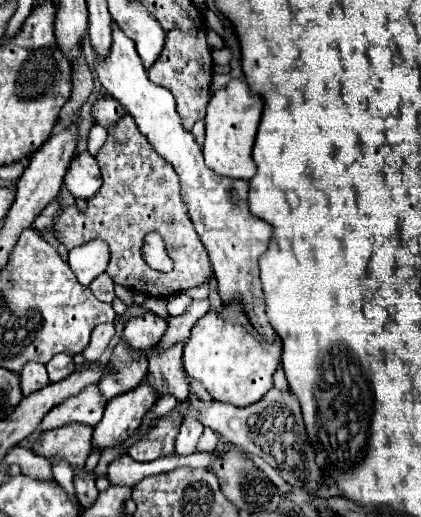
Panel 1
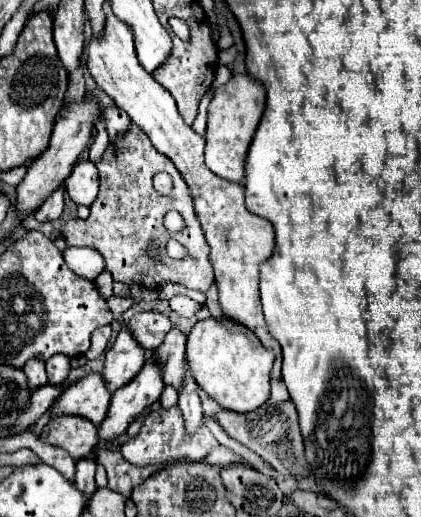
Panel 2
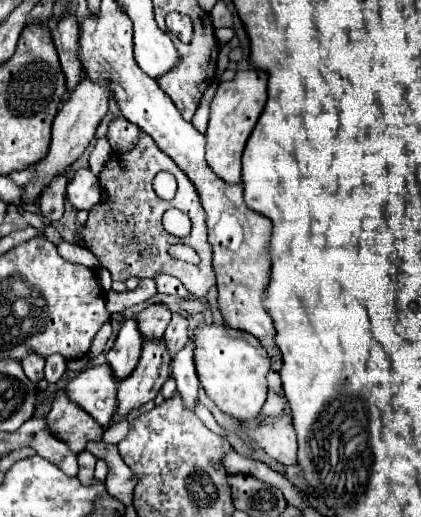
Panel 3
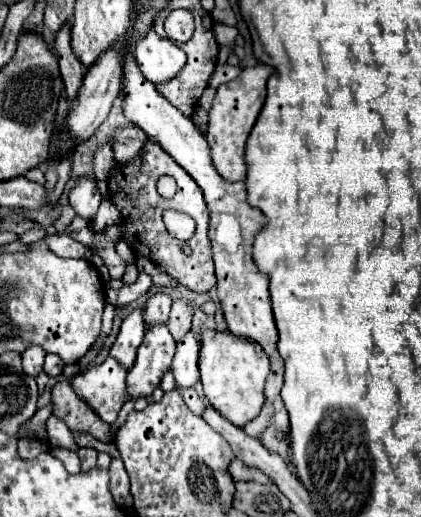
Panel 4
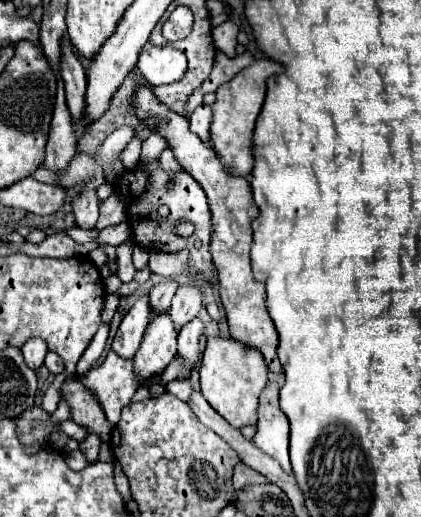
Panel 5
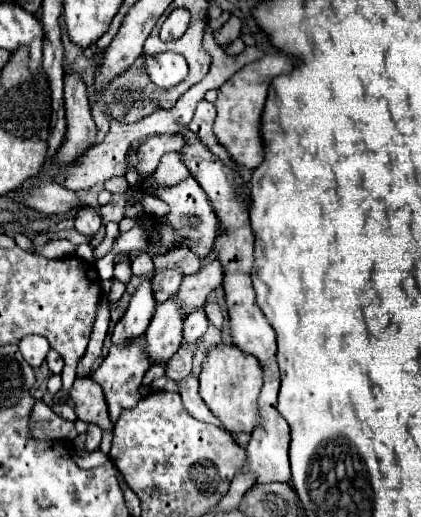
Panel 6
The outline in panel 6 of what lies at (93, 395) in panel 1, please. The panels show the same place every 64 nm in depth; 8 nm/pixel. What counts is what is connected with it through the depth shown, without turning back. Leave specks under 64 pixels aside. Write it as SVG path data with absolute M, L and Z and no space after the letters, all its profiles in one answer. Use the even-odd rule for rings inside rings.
M140 336L138 340L130 340L126 344L112 344L108 356L102 360L98 370L94 370L90 374L104 388L112 422L118 420L122 410L136 406L136 402L140 400L138 386L142 384L142 378L144 378L148 368L150 368L150 360L148 360L148 354L146 354L146 348L144 348L144 336Z

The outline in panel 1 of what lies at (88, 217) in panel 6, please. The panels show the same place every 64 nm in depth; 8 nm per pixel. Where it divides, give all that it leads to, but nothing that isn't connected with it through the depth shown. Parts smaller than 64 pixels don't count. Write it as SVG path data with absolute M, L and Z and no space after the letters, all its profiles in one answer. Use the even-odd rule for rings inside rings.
M88 152L78 154L66 172L64 184L76 200L90 200L102 184L98 162Z

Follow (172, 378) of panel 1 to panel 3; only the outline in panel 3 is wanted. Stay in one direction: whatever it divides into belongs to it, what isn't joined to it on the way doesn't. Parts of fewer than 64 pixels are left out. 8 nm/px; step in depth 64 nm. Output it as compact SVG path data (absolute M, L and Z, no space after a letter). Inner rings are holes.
M182 312L172 314L172 320L170 320L170 324L168 324L166 332L164 332L164 338L170 344L168 348L170 348L172 356L174 356L186 344L186 340L190 338L188 336L188 318L186 318L186 314L182 314Z

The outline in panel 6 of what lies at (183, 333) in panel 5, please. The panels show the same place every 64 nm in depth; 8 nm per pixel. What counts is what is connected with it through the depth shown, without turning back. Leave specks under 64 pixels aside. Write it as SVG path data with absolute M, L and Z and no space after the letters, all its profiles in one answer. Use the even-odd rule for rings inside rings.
M200 306L200 308L192 310L186 316L186 322L184 322L184 342L194 342L202 334L206 334L206 330L208 330L208 318L206 318L206 312L204 312L204 306Z

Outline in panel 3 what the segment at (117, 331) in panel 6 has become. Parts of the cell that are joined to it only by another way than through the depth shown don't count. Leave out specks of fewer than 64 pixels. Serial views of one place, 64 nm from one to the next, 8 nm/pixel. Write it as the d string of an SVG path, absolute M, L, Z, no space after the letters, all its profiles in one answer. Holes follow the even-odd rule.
M130 318L122 324L118 338L112 346L112 350L106 354L108 364L114 368L114 376L116 378L126 378L130 376L130 372L134 370L134 366L138 364L138 356L140 356L140 348L142 348L142 334L138 328L136 318Z

